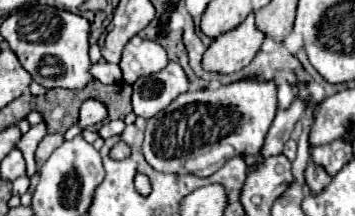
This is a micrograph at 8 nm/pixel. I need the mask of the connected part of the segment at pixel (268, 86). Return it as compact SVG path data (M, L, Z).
M255 76L241 78L237 82L231 82L231 84L219 86L219 88L185 92L185 94L177 96L177 100L173 100L169 104L169 108L161 110L157 116L147 120L145 142L143 142L145 160L159 172L189 174L189 170L191 170L191 164L187 164L189 160L195 160L203 154L209 154L209 152L225 148L225 146L231 146L231 156L245 156L245 154L255 156L259 152L259 148L263 146L265 134L275 118L275 112L277 112L277 86L275 86L275 82L261 80Z

